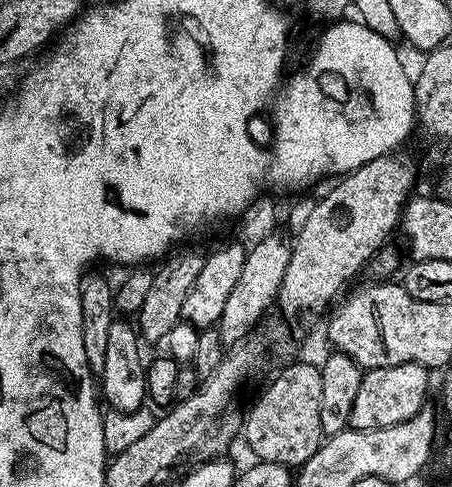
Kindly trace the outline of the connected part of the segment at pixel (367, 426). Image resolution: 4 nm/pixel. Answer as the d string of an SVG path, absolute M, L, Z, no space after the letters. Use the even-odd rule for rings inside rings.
M405 362L401 366L385 366L384 368L368 368L363 373L361 390L357 390L357 398L353 402L350 427L356 428L358 432L365 430L377 430L385 426L397 426L399 422L405 422L413 418L428 403L427 387L430 386L429 369L424 364Z

